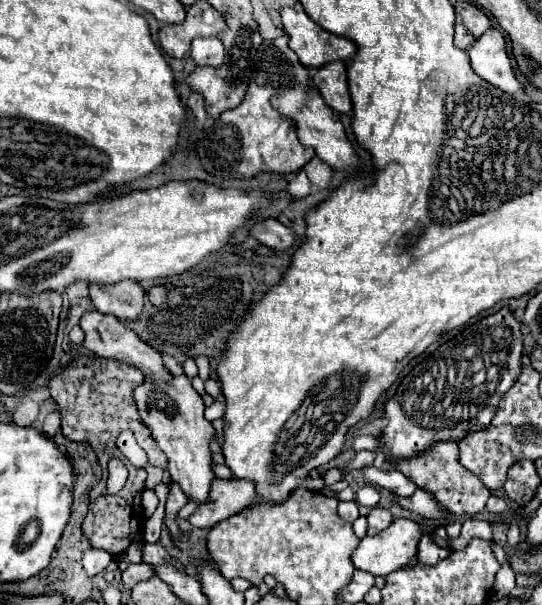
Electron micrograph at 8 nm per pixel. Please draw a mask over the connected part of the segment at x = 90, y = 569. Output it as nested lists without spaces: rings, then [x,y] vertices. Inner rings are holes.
[[[89,546],[83,554],[83,568],[85,568],[87,576],[95,576],[95,574],[103,572],[109,562],[111,562],[111,554],[105,550],[93,548],[93,546]]]

